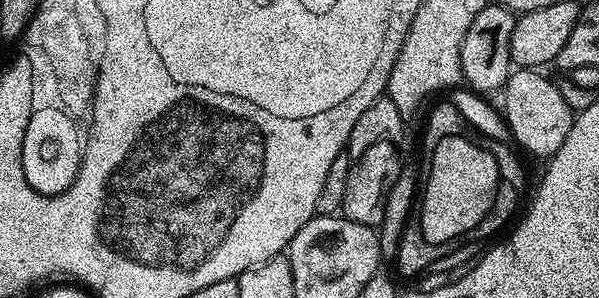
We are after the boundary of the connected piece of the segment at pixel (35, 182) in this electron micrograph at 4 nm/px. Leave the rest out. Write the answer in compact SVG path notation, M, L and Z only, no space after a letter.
M62 109L33 110L23 136L22 166L24 177L35 192L57 196L76 180L83 160L82 134L80 136L71 113Z

